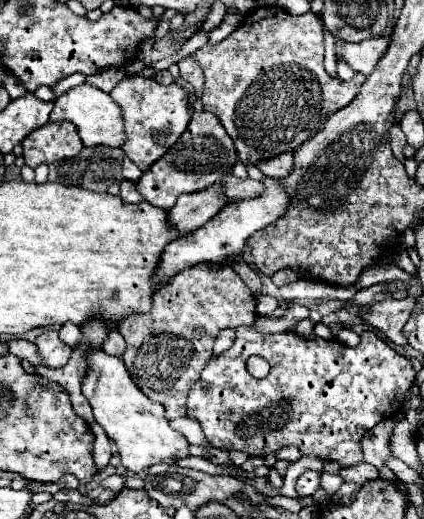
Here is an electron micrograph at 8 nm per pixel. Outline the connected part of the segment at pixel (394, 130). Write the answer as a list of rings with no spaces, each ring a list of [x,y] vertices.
[[[398,123],[392,125],[389,135],[390,147],[393,154],[396,155],[400,161],[404,161],[404,157],[402,157],[402,149],[404,149],[404,145],[406,145],[406,137]]]

